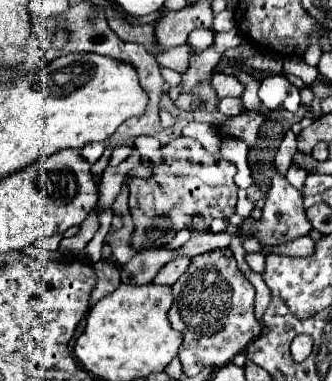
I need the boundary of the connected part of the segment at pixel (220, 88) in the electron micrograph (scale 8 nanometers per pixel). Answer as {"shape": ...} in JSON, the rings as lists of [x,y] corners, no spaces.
{"shape":[[[216,72],[214,80],[212,80],[212,86],[214,90],[218,92],[220,98],[224,96],[240,96],[242,94],[242,84],[236,76],[230,76],[230,74],[224,74],[224,72]]]}

